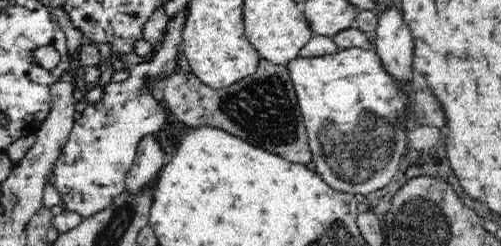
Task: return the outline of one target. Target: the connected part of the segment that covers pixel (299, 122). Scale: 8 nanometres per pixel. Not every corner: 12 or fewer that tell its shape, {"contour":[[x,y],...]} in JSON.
{"contour":[[177,64],[145,76],[186,126],[312,161],[287,64],[217,89]]}

